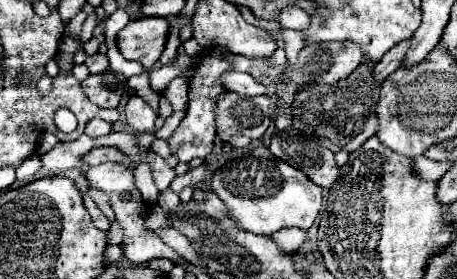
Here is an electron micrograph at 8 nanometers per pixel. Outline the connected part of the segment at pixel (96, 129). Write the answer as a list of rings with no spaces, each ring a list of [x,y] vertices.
[[[92,119],[86,123],[86,133],[94,139],[94,137],[100,137],[100,135],[108,135],[110,133],[110,123],[102,121],[102,119]]]

